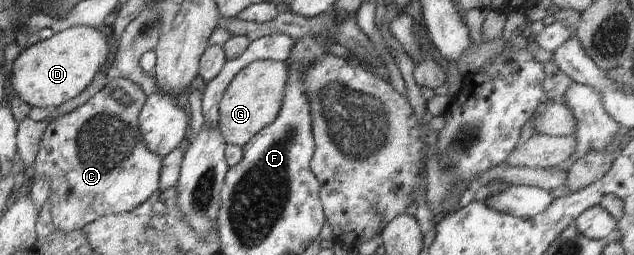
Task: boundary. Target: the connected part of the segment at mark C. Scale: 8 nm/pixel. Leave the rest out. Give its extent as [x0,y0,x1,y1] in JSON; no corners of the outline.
[33,77,163,233]

